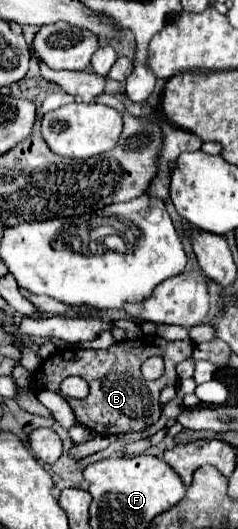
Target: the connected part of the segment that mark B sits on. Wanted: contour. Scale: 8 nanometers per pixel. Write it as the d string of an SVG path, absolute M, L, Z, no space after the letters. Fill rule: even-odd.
M159 335L139 337L133 341L121 341L113 343L105 351L91 351L91 349L67 349L57 351L51 357L47 357L41 367L33 375L33 385L39 391L53 391L61 395L73 409L75 419L89 427L93 433L99 435L125 435L125 433L141 433L155 425L155 421L161 417L161 405L159 405L159 393L167 385L167 381L161 377L157 381L147 381L141 377L141 363L151 357L159 355L165 359L165 367L177 367L177 363L189 359L193 353L193 343L189 339L183 341L165 341ZM69 375L83 377L91 391L85 399L71 399L65 397L59 389L61 381Z

